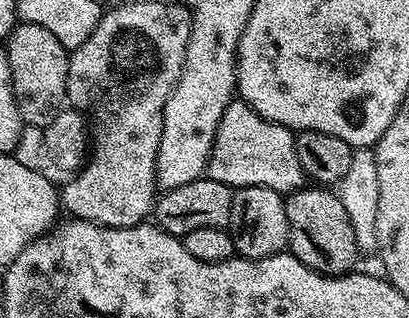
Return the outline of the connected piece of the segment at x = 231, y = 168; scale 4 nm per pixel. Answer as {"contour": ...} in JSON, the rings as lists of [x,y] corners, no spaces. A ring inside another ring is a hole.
{"contour":[[[239,97],[223,109],[219,129],[215,133],[213,148],[209,154],[208,178],[218,179],[230,189],[263,185],[286,196],[306,186],[305,170],[299,165],[299,153],[295,153],[296,134],[275,121],[267,121],[251,109]]]}

